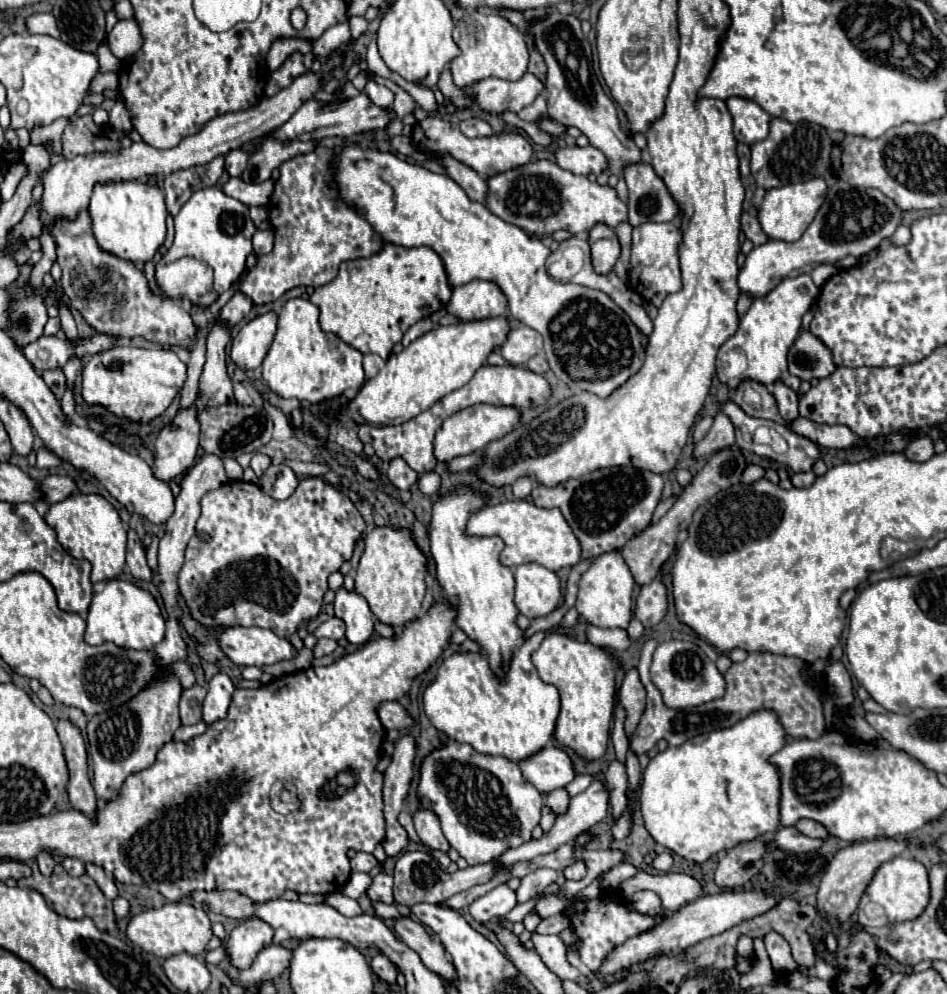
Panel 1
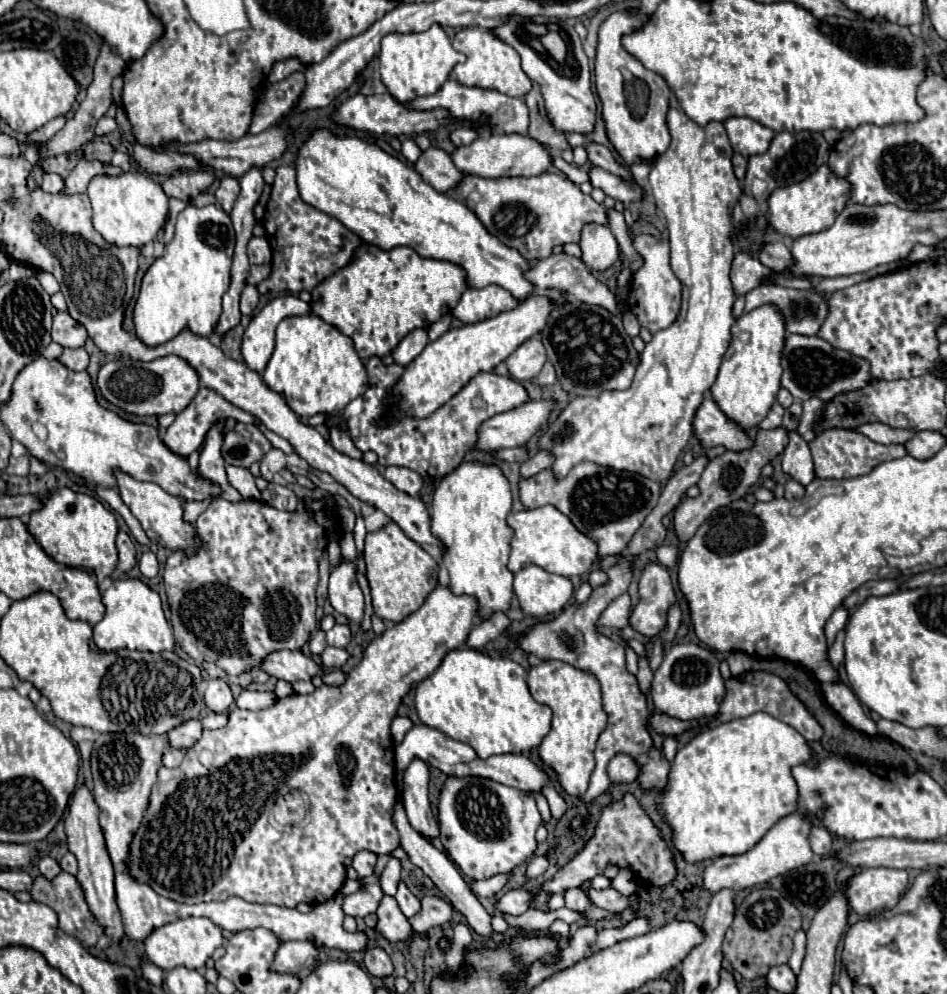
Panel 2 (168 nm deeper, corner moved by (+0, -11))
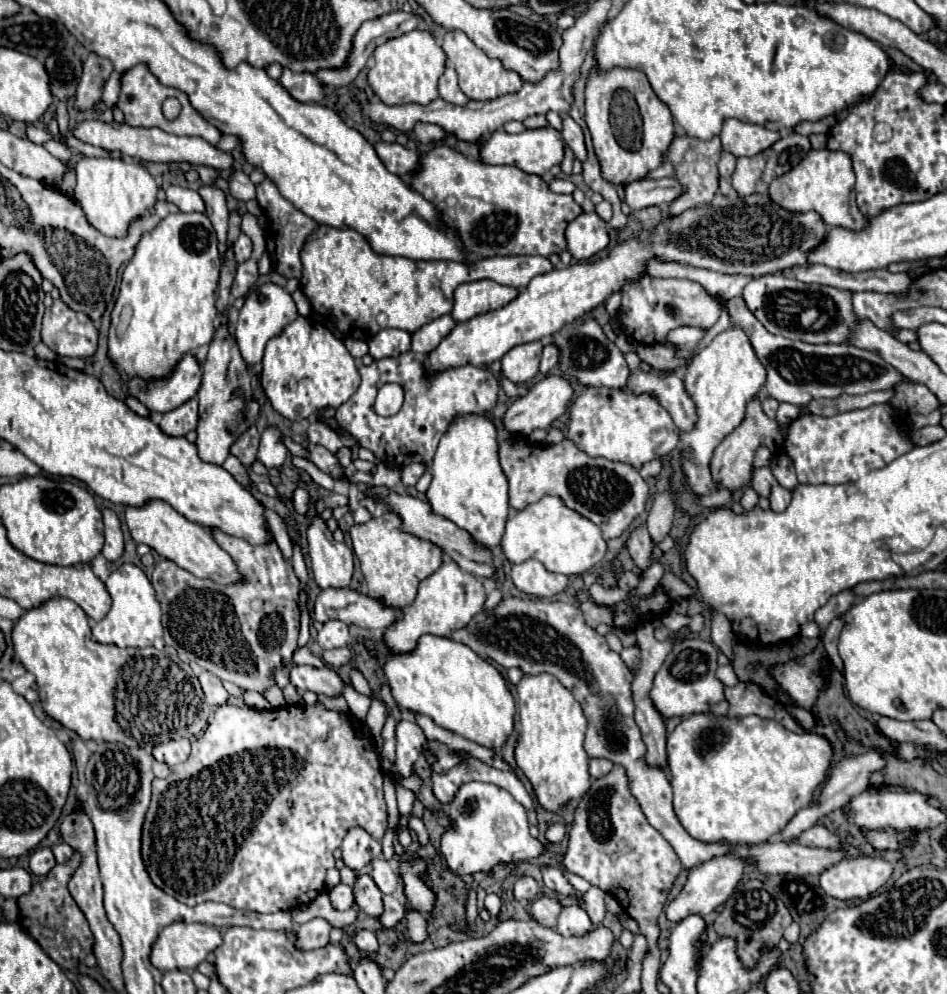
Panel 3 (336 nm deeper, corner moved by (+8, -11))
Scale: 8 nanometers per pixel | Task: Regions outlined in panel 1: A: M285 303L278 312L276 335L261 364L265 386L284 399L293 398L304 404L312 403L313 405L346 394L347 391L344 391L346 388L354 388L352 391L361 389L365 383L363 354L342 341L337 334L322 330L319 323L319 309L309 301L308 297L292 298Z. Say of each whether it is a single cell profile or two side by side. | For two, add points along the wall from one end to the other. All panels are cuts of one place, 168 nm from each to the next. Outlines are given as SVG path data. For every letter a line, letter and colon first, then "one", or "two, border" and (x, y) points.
A: one

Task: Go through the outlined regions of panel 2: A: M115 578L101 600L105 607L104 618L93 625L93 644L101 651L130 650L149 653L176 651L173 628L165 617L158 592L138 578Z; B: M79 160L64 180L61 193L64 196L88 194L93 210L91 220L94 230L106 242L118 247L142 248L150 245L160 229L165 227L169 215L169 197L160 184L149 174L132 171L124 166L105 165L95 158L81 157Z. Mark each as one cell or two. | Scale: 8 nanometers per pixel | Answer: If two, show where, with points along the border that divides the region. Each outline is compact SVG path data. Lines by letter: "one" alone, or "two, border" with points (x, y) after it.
A: one
B: two, border (126, 168), (122, 173), (116, 175), (96, 174), (89, 181), (85, 190), (86, 193)

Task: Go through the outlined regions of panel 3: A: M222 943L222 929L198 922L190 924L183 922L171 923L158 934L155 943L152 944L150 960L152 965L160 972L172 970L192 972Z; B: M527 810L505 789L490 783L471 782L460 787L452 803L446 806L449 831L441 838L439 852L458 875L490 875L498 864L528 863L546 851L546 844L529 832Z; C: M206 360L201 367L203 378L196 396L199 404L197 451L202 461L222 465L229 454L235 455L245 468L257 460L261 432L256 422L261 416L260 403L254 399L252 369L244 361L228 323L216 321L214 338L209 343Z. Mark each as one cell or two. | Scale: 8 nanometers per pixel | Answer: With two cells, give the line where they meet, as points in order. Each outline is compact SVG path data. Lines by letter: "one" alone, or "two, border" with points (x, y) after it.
A: one
B: one
C: two, border (255, 426), (250, 426), (231, 445), (229, 453)

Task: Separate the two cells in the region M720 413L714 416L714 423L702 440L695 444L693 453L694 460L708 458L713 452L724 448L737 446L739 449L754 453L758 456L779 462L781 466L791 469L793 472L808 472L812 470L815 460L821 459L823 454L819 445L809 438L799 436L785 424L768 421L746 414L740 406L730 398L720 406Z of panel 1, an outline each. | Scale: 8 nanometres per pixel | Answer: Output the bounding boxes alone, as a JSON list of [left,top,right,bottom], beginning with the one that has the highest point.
[[719,398,823,472],[693,413,735,460]]

